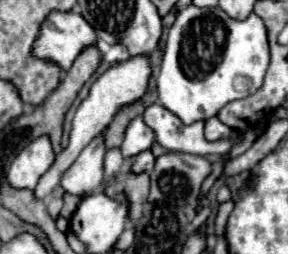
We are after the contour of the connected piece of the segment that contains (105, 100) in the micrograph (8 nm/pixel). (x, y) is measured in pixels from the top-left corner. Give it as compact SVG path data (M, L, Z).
M132 57L126 63L118 63L114 67L110 67L90 89L90 95L80 103L74 121L72 121L72 133L70 133L70 143L68 147L56 157L56 161L52 163L52 167L40 177L36 189L34 189L34 197L36 199L44 199L50 193L54 193L54 189L58 187L62 175L68 171L68 167L76 161L76 157L80 155L80 151L96 137L100 135L108 123L112 121L112 117L116 115L116 111L128 103L134 103L136 99L140 99L146 93L148 87L148 79L150 79L150 61L148 57Z

